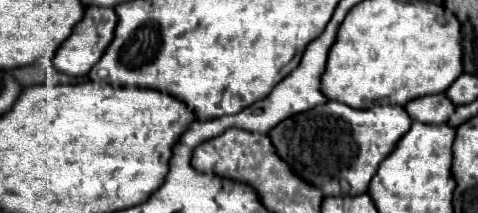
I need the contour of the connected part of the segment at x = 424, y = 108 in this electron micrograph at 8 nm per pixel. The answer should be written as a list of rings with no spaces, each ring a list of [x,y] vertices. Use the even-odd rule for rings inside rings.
[[[435,93],[435,95],[425,95],[425,97],[413,99],[411,103],[405,105],[405,109],[413,121],[443,123],[453,115],[455,105],[451,103],[451,99],[445,93]]]

